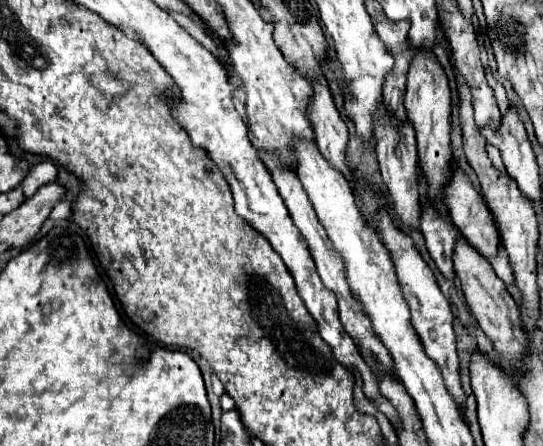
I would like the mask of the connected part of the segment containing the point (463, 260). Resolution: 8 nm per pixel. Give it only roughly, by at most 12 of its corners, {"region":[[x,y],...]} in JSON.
{"region":[[465,239],[453,267],[493,349],[511,369],[527,353],[517,303]]}

